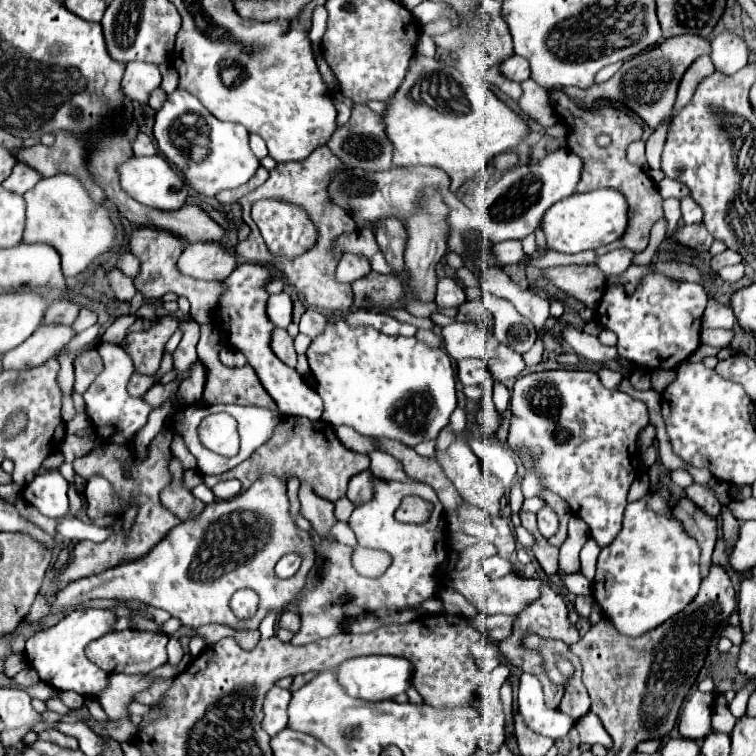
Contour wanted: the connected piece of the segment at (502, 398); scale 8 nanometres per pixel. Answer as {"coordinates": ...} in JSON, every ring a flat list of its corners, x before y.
{"coordinates":[[494,382,493,384,493,401,498,412,505,411,505,404,508,404,510,400,510,391,501,383]]}

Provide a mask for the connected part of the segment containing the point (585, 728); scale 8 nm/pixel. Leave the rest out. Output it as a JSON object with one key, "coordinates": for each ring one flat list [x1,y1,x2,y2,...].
{"coordinates":[[586,713,576,723,576,729,580,733,580,741,584,741,584,743,600,743,604,747,608,747,612,743,612,737,606,733,602,721,598,721,598,717,594,713]]}

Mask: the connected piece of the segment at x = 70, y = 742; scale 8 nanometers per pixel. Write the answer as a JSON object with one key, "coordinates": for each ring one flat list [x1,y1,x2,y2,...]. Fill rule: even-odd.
{"coordinates":[[56,729,42,731,42,733,40,733,40,739,52,741,52,743,56,743,56,745,60,745,60,747,66,747,66,749,76,749,76,747,78,747,78,739,76,739,76,737,64,735,64,733,56,731]]}

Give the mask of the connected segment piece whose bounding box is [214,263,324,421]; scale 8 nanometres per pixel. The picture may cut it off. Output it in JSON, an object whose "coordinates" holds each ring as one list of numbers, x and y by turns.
{"coordinates":[[242,263,238,265,230,277,222,279,224,293,218,301,214,323,224,331,226,343,240,353,244,353,250,367,254,367,256,377,268,391,268,395,276,401,282,415,300,415,308,419,320,419,322,415,322,399,298,373,296,369,290,369,284,365,274,351,270,349,270,337,274,331,274,323,266,317,266,301,270,293,266,291,266,283,272,277,272,267,262,263]]}

